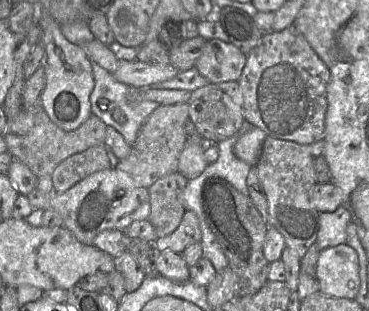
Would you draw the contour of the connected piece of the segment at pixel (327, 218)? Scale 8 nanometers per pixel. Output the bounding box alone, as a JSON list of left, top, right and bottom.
[316,205,351,251]

